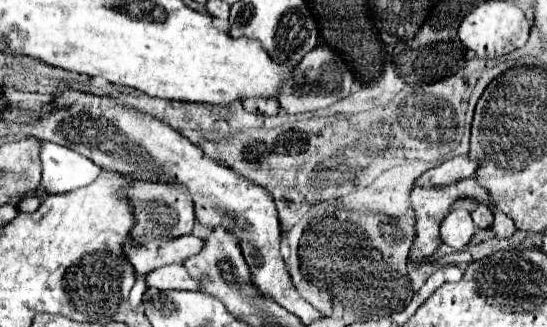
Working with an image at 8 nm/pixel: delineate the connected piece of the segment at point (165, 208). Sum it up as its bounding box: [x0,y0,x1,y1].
[127,182,195,238]

